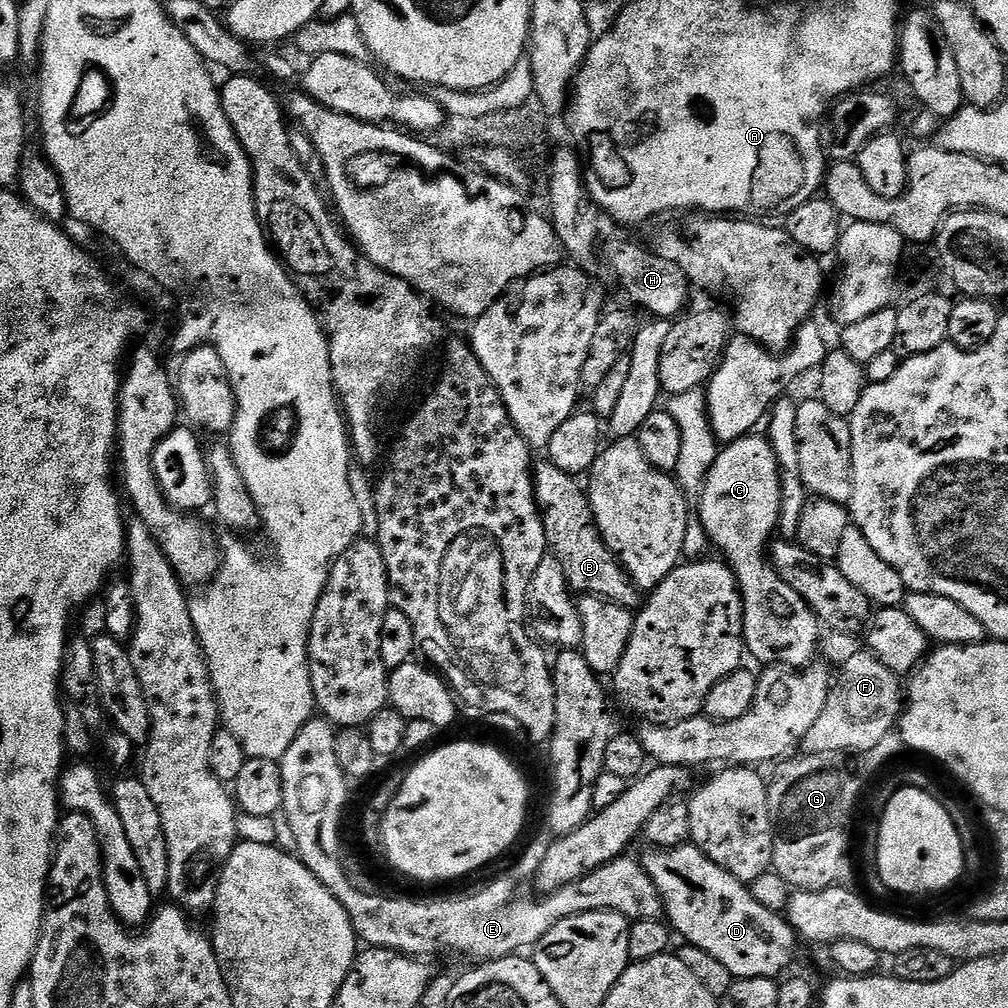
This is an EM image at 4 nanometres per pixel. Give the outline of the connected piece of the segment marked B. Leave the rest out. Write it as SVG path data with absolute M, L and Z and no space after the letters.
M551 462L537 463L534 468L536 505L544 517L544 533L551 555L562 566L569 589L576 594L601 596L623 608L635 609L638 589L620 565L616 555L608 549L596 525L588 493L575 476L558 470Z

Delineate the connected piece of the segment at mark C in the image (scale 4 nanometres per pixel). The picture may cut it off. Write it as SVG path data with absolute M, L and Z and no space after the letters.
M756 435L742 436L732 443L725 443L717 451L714 466L698 493L698 515L711 547L724 552L723 559L736 576L740 597L744 603L744 643L750 656L761 660L761 665L764 666L800 670L813 659L812 647L815 649L821 639L822 625L808 603L797 592L790 590L790 586L786 586L786 582L782 582L772 568L770 541L777 535L779 522L779 464L767 435Z

